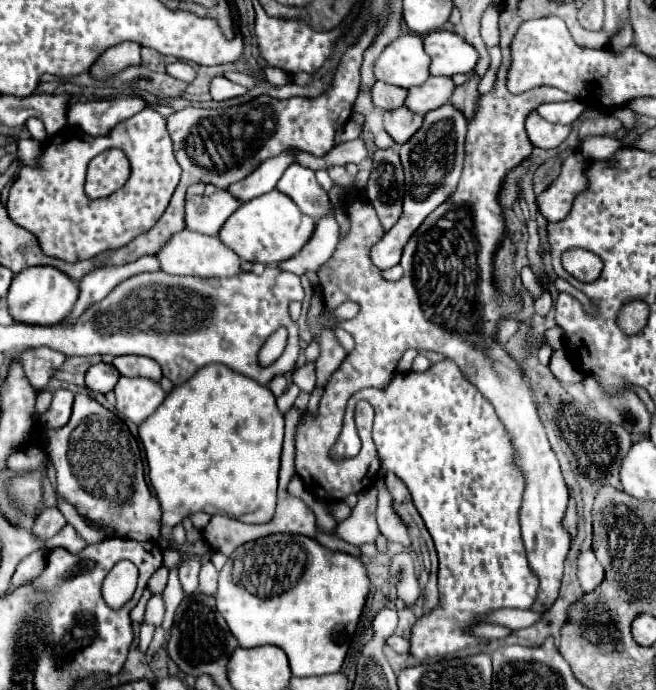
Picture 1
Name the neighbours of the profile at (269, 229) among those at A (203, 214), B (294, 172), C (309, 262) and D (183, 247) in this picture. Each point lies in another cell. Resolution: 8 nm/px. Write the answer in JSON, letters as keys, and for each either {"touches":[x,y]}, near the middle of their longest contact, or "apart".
{"A":{"touches":[228,218]},"B":{"touches":[295,203]},"C":{"touches":[303,245]},"D":{"touches":[229,248]}}

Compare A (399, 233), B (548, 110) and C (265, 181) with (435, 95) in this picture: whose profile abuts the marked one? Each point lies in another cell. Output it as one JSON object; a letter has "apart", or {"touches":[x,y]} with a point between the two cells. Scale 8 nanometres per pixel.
{"A":{"touches":[435,107]},"B":"apart","C":"apart"}

